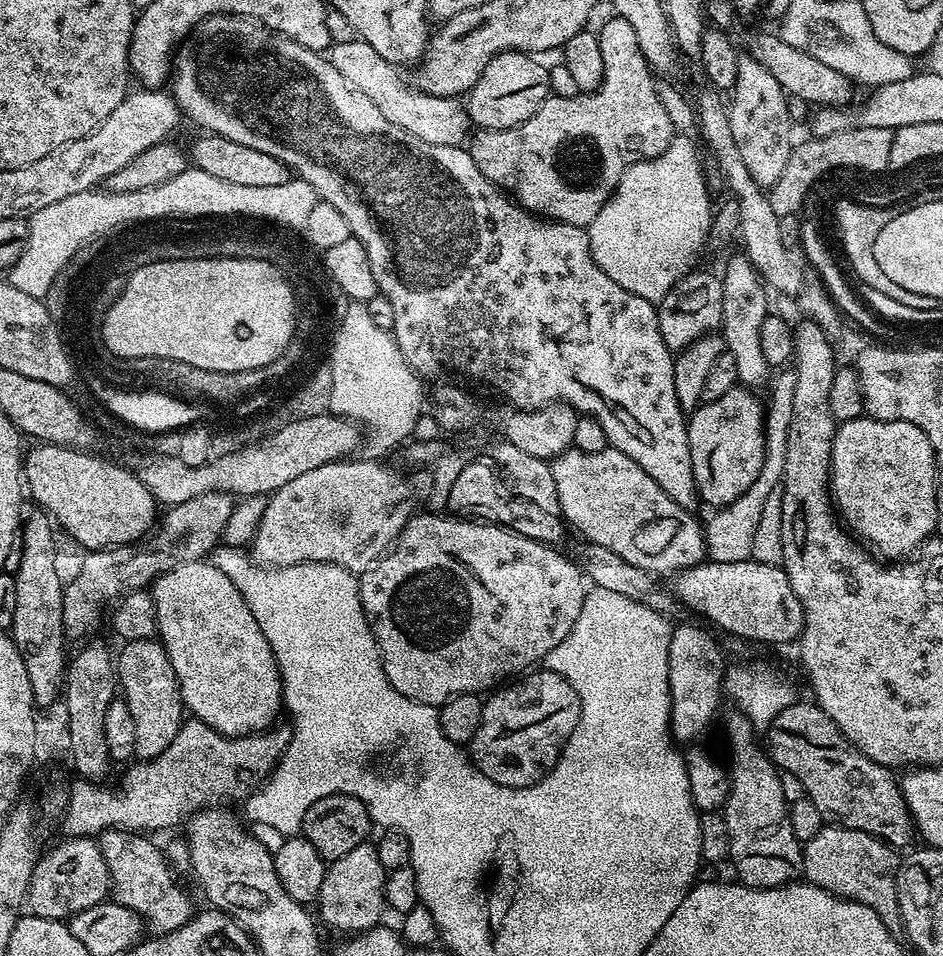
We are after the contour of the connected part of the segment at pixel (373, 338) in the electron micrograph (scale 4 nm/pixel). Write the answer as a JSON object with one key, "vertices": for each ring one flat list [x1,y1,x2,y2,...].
{"vertices":[[352,303,350,314,351,320,346,328,341,328,336,343,335,363,332,365,335,388,330,396,331,405,340,412,355,416,358,425,363,426,366,432,368,427,373,440,363,445,363,455,384,458,388,448,402,443,415,430,424,400,426,404,425,385,406,362,395,336,381,330,371,320,367,303]]}

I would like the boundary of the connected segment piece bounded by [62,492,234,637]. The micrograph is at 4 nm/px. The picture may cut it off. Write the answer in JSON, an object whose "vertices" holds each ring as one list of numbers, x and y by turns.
{"vertices":[[226,493,198,494,198,498,190,498,190,502,171,505,143,542,116,544,89,551,76,577,64,585,62,618,67,635,86,635,99,622,104,604,111,605,121,594,147,589,174,566,205,559,221,543,233,507,233,497]]}

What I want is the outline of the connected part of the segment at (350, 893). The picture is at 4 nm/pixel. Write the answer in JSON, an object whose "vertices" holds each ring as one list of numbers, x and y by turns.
{"vertices":[[372,842,354,846,350,854,331,861,324,869,322,890,318,897,322,924,324,919,326,927,336,932,348,932,344,934,363,934,369,928,377,927,381,923,380,915,386,912,384,883,387,877,376,845]]}

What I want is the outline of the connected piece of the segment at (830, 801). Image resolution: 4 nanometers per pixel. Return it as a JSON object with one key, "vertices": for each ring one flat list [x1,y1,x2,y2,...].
{"vertices":[[794,702,786,706,786,710,782,710,782,714,778,714,778,718,774,718,774,722,768,725,766,729,768,759,780,772,798,774,798,782,802,782,805,797,810,802,814,802,814,806,818,806,825,821,842,828,862,830,866,834,877,836,897,850,907,849,912,836,914,840,914,825,904,795,900,792,897,777,892,777,895,775,889,769,883,768,878,762,866,758,866,754,859,752,816,703,807,703]]}

